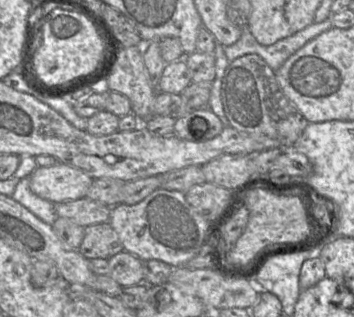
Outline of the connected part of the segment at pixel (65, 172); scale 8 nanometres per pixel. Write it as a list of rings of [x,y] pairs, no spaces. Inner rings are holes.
[[[59,162],[48,167],[37,166],[30,174],[30,189],[38,197],[53,204],[84,198],[94,179],[79,168]]]

